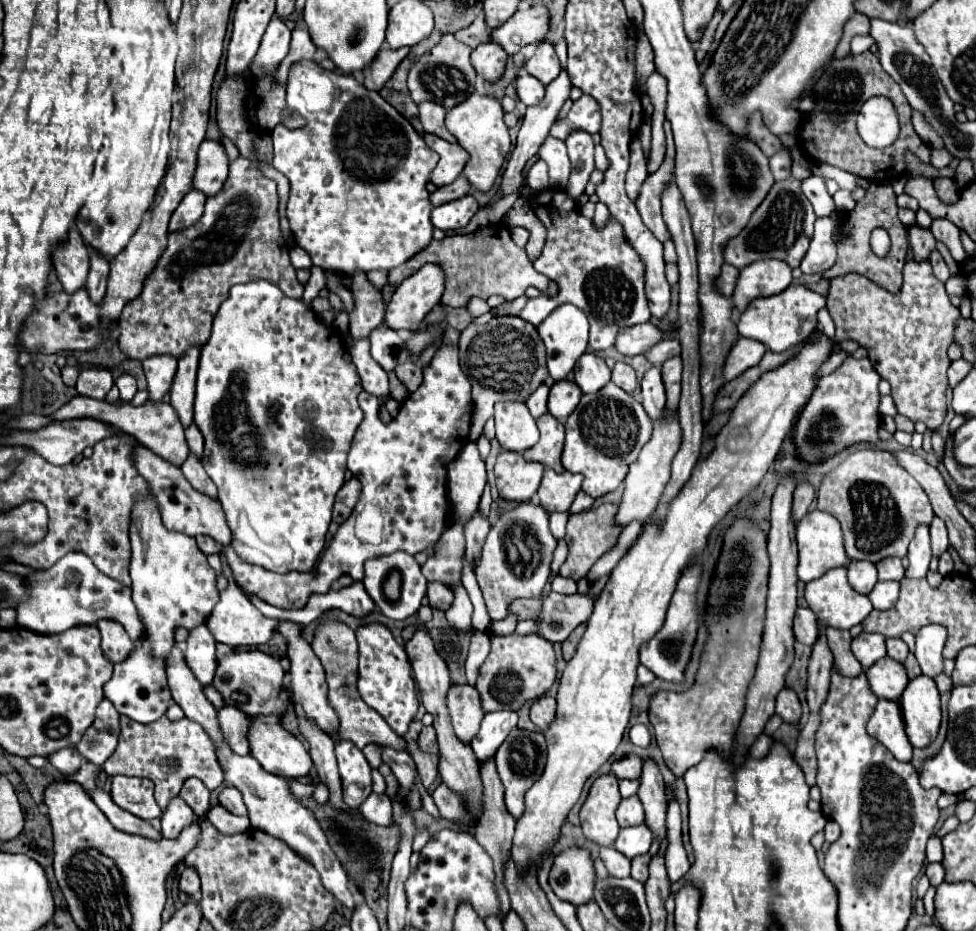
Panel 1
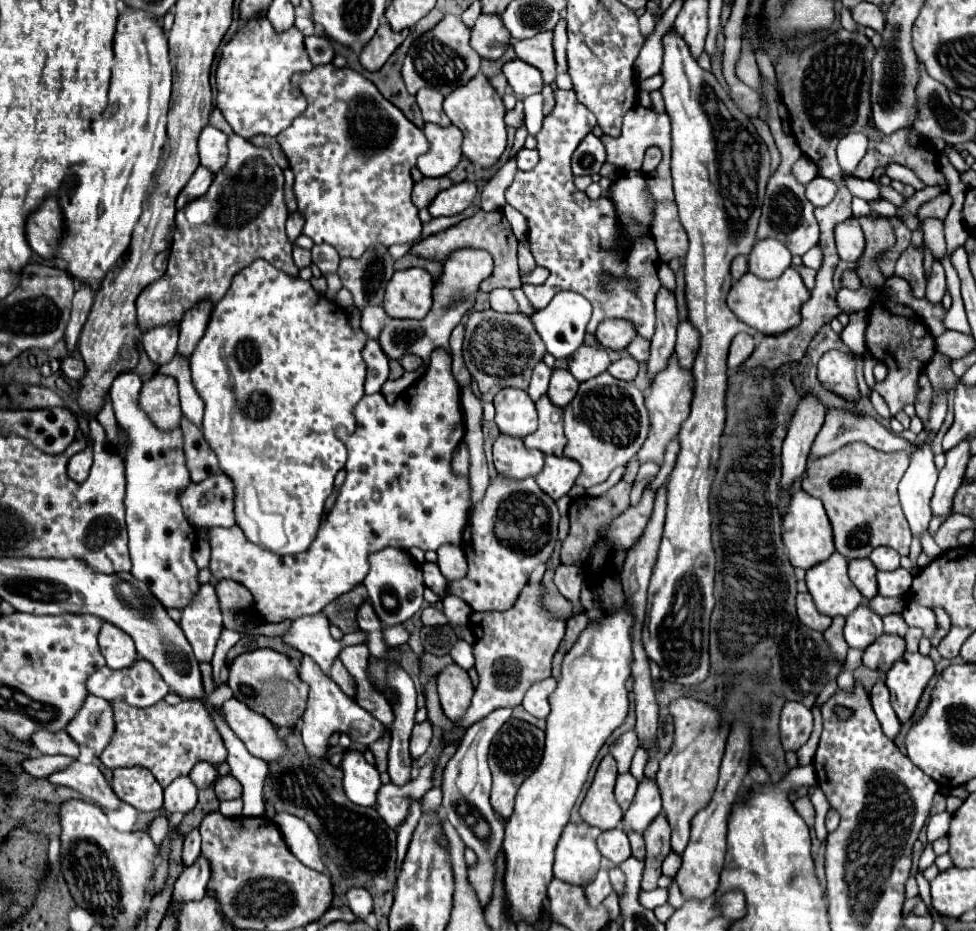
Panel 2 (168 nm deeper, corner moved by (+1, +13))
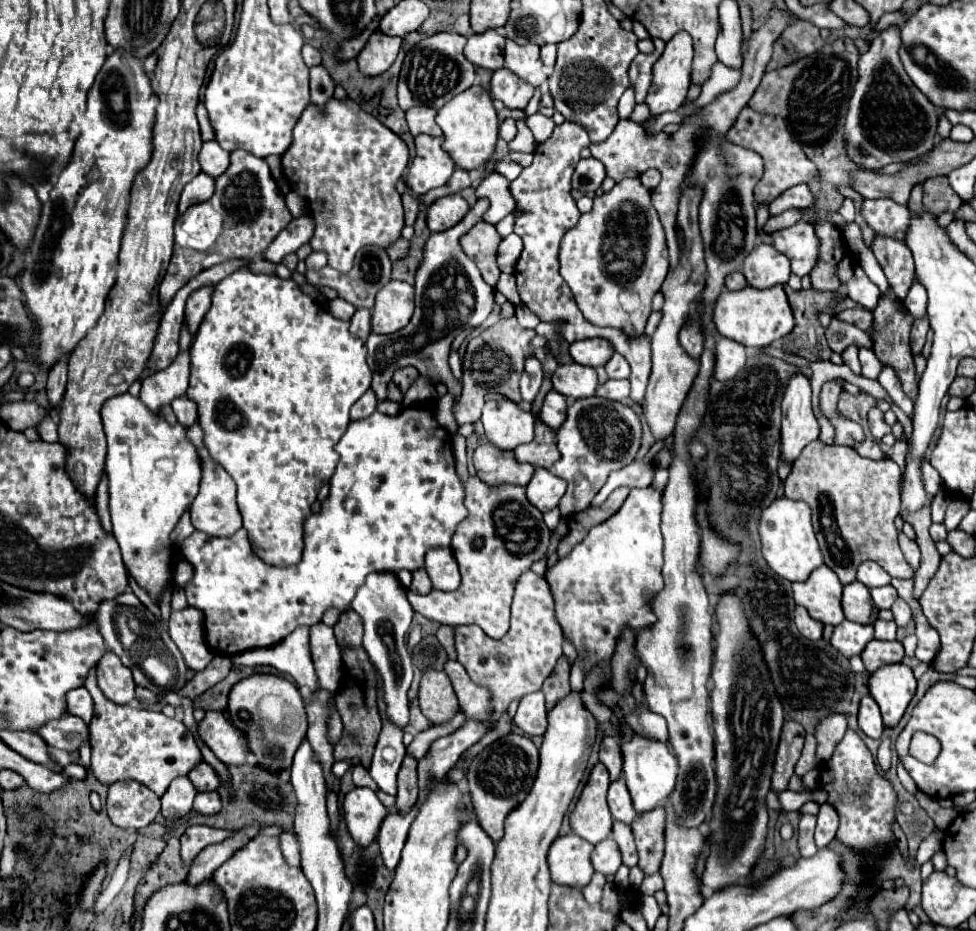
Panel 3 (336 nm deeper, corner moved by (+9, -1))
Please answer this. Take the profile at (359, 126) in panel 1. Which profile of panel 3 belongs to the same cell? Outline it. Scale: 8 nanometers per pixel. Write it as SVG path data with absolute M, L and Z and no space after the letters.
M331 98L325 114L315 106L303 112L295 130L293 144L283 154L283 172L291 182L291 188L309 202L311 214L317 222L315 234L311 238L313 250L323 250L329 256L329 266L339 272L349 272L353 268L353 258L357 250L367 244L375 244L387 248L401 236L403 222L403 206L401 196L395 190L395 182L401 178L407 162L409 150L407 144L393 134L387 126L377 122L371 114L363 112L353 100L337 100Z

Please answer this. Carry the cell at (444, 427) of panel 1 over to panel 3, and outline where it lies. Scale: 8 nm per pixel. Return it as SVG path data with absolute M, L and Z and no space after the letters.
M403 408L397 416L385 416L381 412L373 412L369 418L363 418L359 422L351 422L347 432L343 434L343 438L339 440L339 444L335 446L337 454L339 454L339 464L335 468L335 474L329 480L329 496L321 502L321 510L319 514L311 514L309 518L305 518L305 548L303 548L303 556L295 566L269 566L265 564L261 558L257 558L257 554L253 552L249 538L247 538L247 530L241 528L237 530L233 536L227 538L213 538L209 534L201 534L199 530L195 530L185 542L183 542L183 554L185 560L193 566L193 578L185 584L185 596L187 596L187 604L201 610L205 616L205 638L209 642L209 648L213 650L215 656L235 656L241 654L249 648L267 648L267 646L275 646L277 642L281 642L281 638L285 638L287 634L291 634L297 626L313 626L317 622L321 622L321 616L327 608L337 606L339 610L347 610L357 588L365 582L365 576L371 572L397 572L397 570L417 570L423 568L423 558L427 554L427 550L437 548L437 546L449 546L451 544L451 536L457 528L457 524L461 520L465 520L467 508L463 504L465 500L465 490L461 480L455 474L455 458L453 458L453 448L451 448L453 436L443 430L433 412L425 410L425 408Z

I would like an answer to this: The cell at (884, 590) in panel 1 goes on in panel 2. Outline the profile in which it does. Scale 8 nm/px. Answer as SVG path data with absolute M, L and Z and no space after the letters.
M897 568L891 572L877 572L877 584L881 596L905 596L911 586L911 572L905 568Z

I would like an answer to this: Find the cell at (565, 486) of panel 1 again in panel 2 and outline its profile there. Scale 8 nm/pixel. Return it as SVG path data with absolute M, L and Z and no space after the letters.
M545 456L545 466L535 476L535 480L543 492L547 492L553 500L559 500L561 496L569 494L579 472L581 466L575 460L569 460L565 456Z

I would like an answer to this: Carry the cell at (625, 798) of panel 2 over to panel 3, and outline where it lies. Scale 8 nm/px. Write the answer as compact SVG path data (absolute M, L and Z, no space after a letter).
M623 778L611 782L609 794L607 794L607 802L609 802L611 816L615 820L621 820L625 824L631 824L635 820L637 812L633 808L633 802L631 802L631 796L629 796L629 790L627 790L627 784L625 784Z

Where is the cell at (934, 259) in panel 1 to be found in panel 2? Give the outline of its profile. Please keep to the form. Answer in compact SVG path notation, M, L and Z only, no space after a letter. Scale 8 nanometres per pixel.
M935 260L933 262L933 274L931 274L929 282L927 282L927 294L925 296L931 302L941 302L943 294L945 294L945 270L943 270L941 262Z

